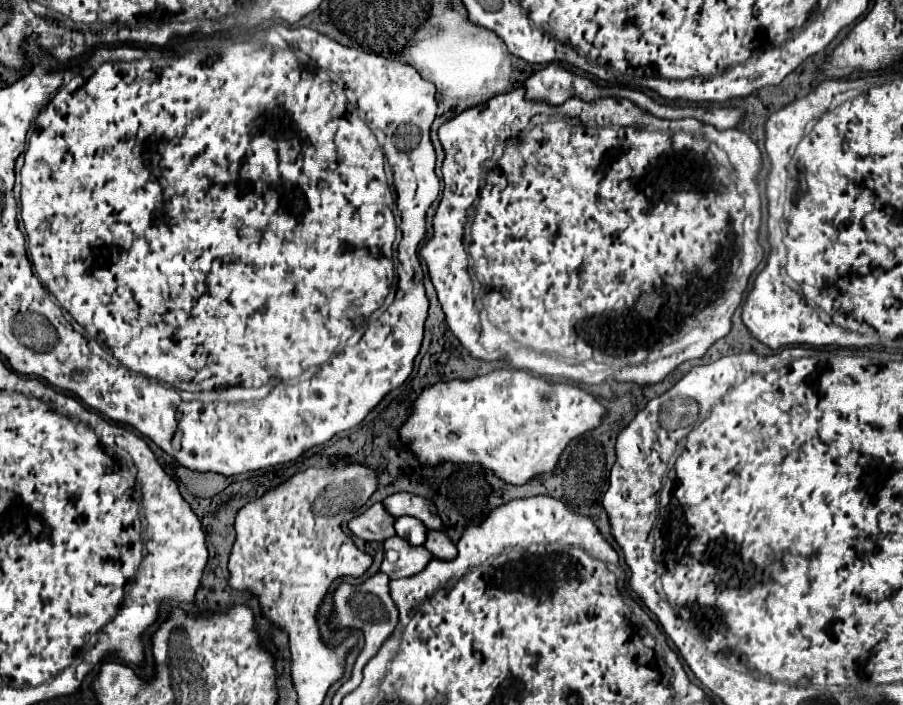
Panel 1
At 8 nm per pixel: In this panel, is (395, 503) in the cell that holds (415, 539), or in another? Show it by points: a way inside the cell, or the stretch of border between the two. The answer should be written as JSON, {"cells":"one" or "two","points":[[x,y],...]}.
{"cells":"two","points":[[395,519],[399,518],[400,516],[411,516],[417,518],[418,520],[421,520],[421,523],[424,523],[424,526],[426,526],[427,529]]}

